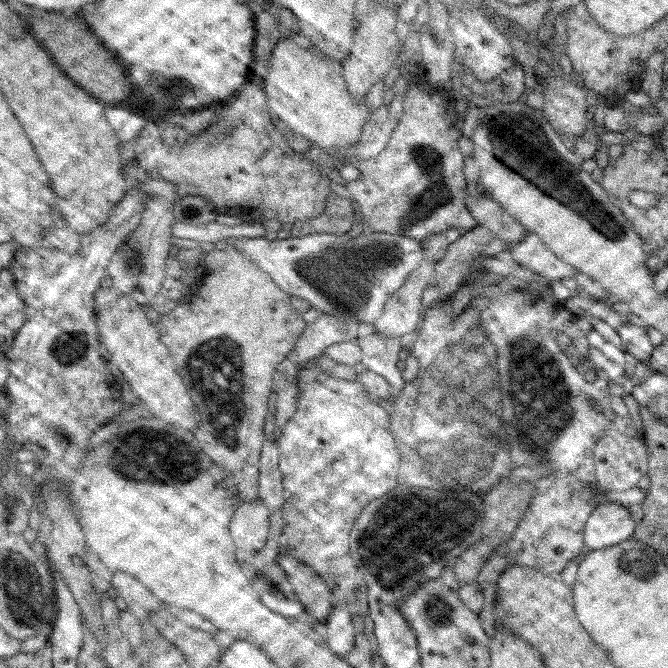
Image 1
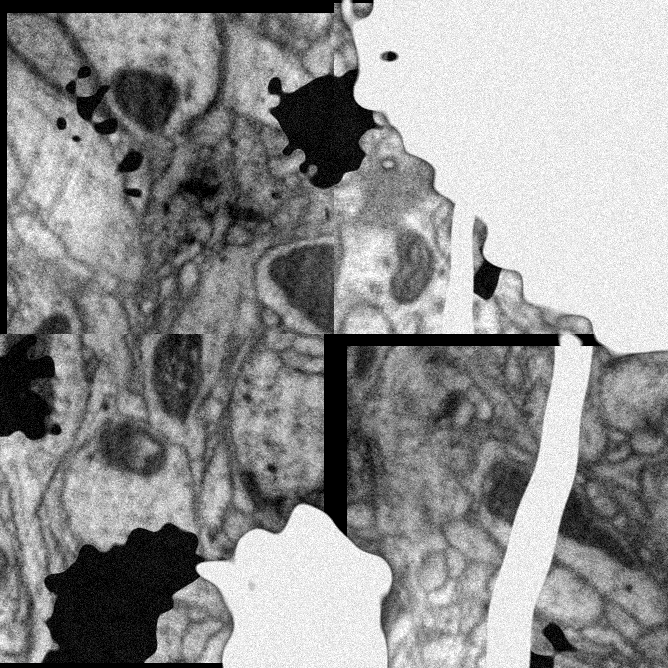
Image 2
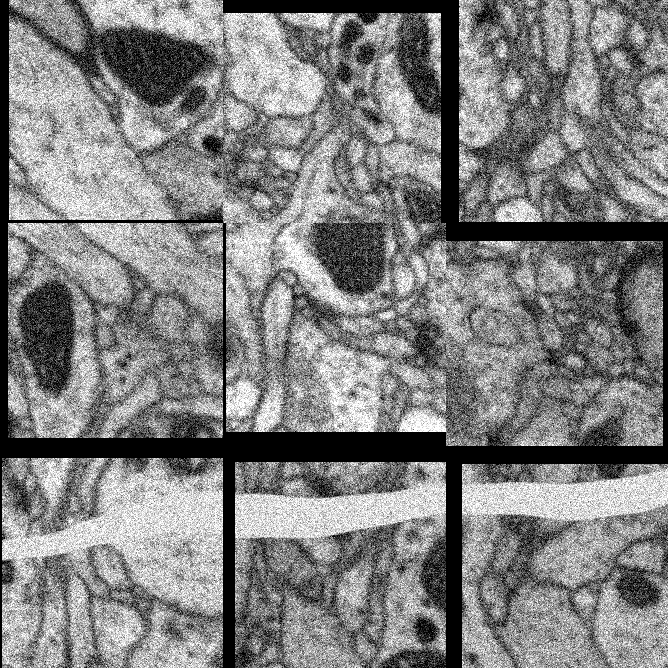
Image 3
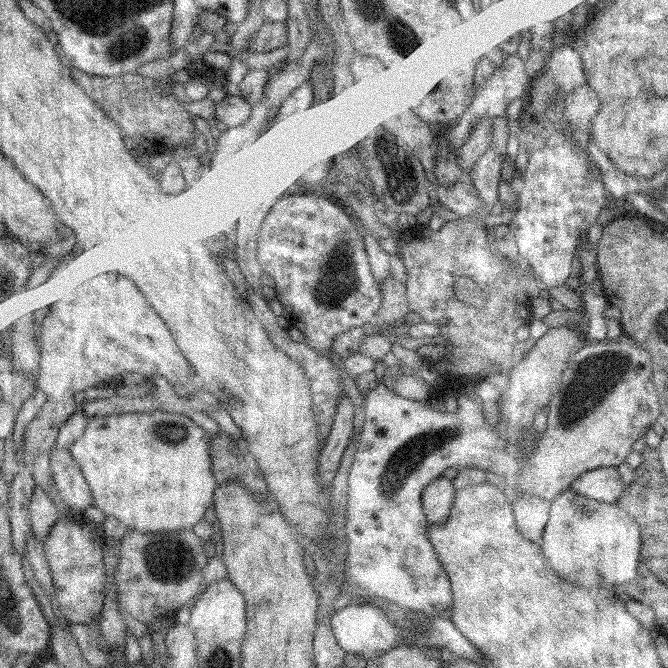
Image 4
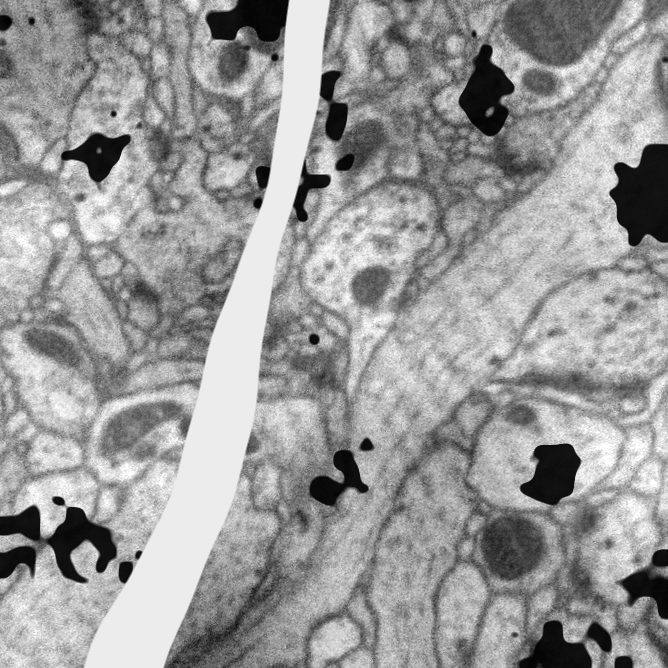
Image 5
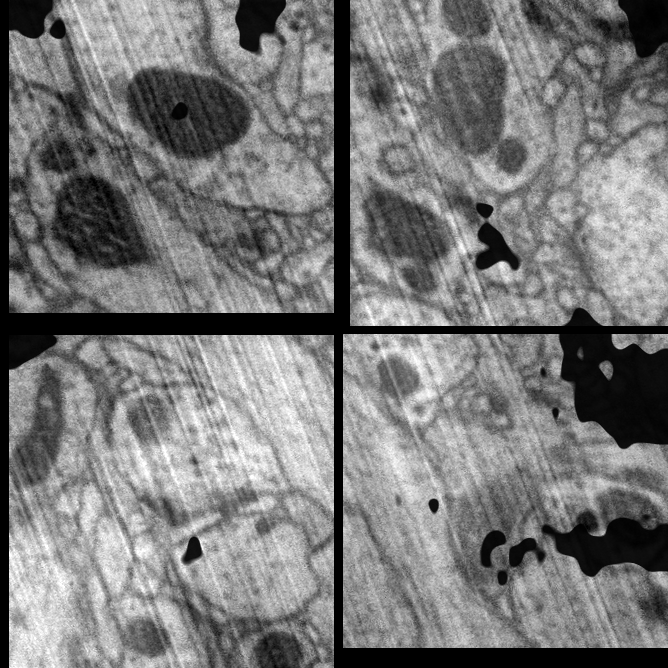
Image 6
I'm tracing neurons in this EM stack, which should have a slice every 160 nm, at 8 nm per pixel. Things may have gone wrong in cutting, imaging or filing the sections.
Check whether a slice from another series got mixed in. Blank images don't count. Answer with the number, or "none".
none

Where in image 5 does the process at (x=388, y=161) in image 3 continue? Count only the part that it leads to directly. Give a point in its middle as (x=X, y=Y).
(x=276, y=82)

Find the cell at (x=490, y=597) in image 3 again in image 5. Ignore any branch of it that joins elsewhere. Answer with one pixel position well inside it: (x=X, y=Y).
(x=267, y=492)

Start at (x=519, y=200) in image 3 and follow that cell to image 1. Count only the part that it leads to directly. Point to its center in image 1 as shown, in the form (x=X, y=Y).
(x=531, y=253)

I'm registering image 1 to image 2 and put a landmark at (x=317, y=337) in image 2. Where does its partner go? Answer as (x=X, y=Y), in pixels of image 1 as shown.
(x=359, y=347)

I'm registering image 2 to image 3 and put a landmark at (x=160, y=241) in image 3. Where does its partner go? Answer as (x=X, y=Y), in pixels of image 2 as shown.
(x=149, y=277)

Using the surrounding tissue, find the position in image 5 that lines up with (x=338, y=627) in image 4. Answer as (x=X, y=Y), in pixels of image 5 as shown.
(x=345, y=631)

